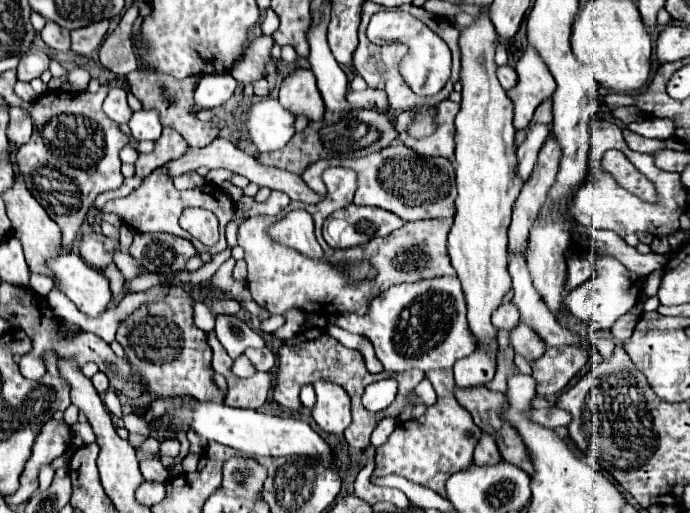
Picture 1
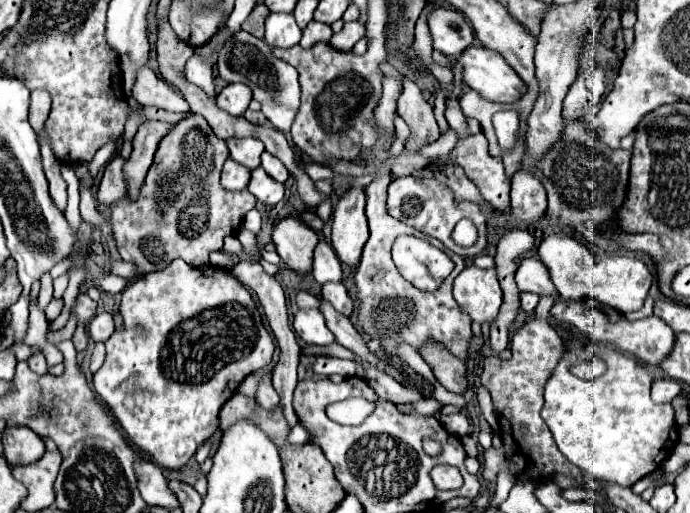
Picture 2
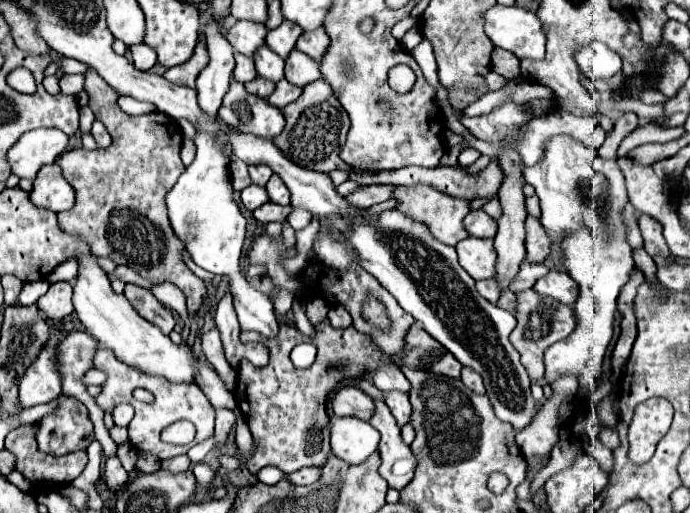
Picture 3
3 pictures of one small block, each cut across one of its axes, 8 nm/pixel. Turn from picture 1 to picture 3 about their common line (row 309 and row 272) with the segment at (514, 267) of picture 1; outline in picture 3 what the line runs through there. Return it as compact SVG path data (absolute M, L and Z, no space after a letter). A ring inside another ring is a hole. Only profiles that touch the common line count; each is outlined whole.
M520 264L520 270L516 274L516 278L510 284L512 292L520 292L520 290L528 290L536 284L538 278L542 278L544 274L548 274L548 268L544 264Z

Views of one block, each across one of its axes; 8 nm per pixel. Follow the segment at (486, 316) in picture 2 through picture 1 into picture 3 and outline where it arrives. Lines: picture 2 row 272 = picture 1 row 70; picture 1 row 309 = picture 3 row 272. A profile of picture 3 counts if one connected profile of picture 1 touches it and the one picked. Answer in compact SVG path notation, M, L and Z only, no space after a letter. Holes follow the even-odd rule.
M466 238L460 240L456 246L458 252L458 262L460 266L474 278L474 280L484 280L484 278L494 278L496 276L496 250L494 250L494 240L482 240L482 238Z

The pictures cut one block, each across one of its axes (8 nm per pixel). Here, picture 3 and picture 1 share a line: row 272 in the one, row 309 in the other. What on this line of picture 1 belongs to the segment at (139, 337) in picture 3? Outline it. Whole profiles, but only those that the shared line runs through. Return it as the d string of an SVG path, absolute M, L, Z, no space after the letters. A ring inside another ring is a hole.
M62 254L50 260L48 266L58 278L56 284L60 292L64 292L80 312L98 318L106 310L112 298L108 278L90 268L78 254Z

